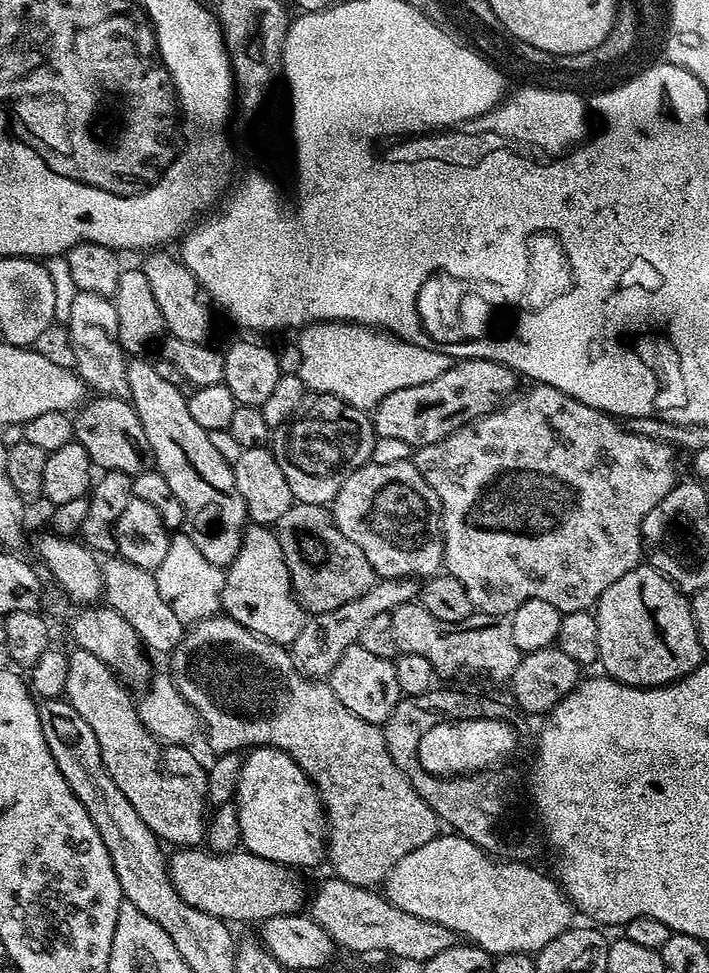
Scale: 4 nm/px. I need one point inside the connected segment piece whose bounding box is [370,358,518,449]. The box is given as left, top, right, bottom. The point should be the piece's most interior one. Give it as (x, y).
(420, 415)

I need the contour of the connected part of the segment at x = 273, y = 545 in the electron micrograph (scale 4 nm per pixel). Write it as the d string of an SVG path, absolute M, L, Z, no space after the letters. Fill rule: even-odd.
M252 526L245 531L238 554L225 571L220 606L223 615L270 642L290 646L294 638L298 638L306 613L292 592L282 546L278 546L278 538L271 527Z

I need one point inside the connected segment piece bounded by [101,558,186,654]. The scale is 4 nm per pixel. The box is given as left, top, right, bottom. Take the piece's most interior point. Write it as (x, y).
(133, 592)

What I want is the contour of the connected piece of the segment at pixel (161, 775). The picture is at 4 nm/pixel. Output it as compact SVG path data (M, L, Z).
M76 648L68 652L68 669L66 670L66 686L64 696L69 704L82 714L82 719L94 730L94 738L98 738L98 750L102 750L102 762L114 778L114 786L126 794L130 806L134 806L138 818L150 826L150 830L165 845L200 846L206 840L206 801L208 798L207 767L191 752L191 747L183 744L165 744L156 739L140 721L138 704L128 692L129 689L120 678L108 668L100 658L94 658L86 650Z

